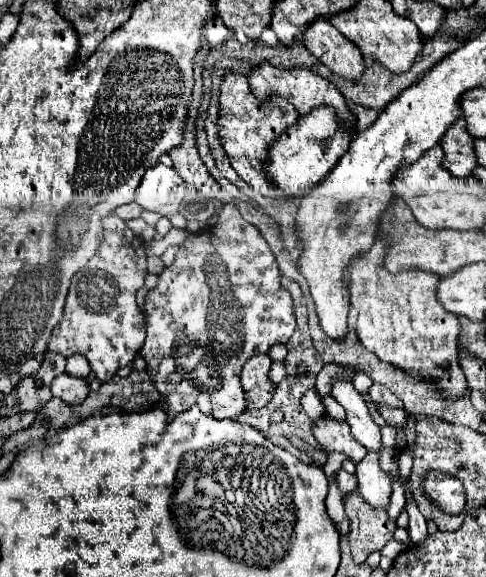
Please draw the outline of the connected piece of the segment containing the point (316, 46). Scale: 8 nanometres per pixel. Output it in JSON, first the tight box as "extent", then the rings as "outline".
{"extent":[303,19,365,79],"outline":[[[315,19],[303,33],[303,45],[335,75],[359,79],[365,71],[363,55],[355,43],[341,35],[327,19]]]}

